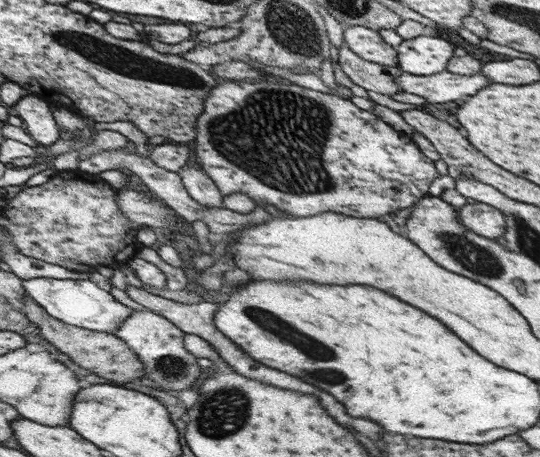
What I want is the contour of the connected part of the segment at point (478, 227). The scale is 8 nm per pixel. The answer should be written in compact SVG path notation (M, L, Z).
M477 201L476 204L467 204L458 211L461 224L479 236L495 240L503 236L507 228L503 212L487 204Z

